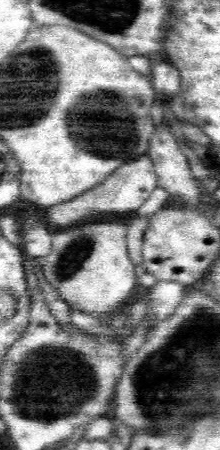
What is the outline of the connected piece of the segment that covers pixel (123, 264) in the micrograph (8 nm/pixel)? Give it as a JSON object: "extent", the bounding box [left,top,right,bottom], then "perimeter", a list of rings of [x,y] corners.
{"extent":[33,219,137,320],"perimeter":[[[116,219],[80,225],[72,231],[52,231],[52,251],[47,256],[34,257],[33,261],[39,263],[46,283],[56,289],[69,308],[102,320],[121,309],[128,300],[137,280],[135,265],[127,250],[127,223],[126,219]]]}

